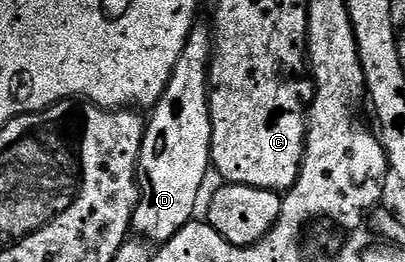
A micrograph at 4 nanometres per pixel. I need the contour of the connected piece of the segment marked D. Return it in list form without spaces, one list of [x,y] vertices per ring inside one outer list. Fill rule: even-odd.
[[[203,22],[193,24],[178,66],[174,66],[174,74],[170,74],[170,82],[156,107],[151,109],[144,129],[138,169],[140,200],[132,215],[132,227],[137,237],[156,246],[174,238],[197,215],[200,187],[208,172],[210,176],[212,119],[208,105],[208,70],[213,51],[213,29]]]

